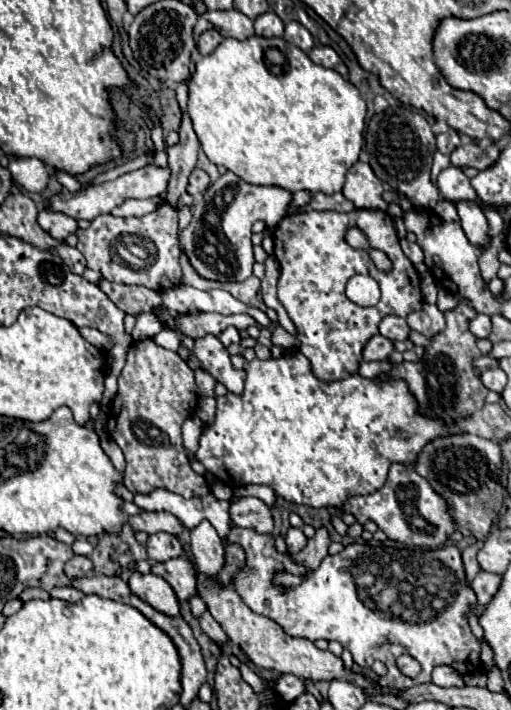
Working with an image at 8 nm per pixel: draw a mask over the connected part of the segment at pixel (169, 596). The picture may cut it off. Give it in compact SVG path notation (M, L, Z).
M132 572L132 576L128 578L128 586L140 600L148 602L158 612L168 614L168 616L180 614L180 602L174 590L168 586L168 582L164 582L164 578L156 574L144 576L140 572Z

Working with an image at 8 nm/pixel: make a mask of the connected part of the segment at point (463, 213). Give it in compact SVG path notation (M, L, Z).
M456 202L458 216L462 222L462 228L466 232L466 238L480 248L490 246L490 236L488 236L488 220L482 212L482 208L476 202Z

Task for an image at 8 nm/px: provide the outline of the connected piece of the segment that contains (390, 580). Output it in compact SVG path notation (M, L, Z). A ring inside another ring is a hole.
M232 526L222 542L224 546L240 544L246 554L244 568L234 574L232 584L234 590L244 600L244 604L250 606L250 610L276 620L290 636L302 636L308 640L324 638L340 642L342 648L352 652L354 662L362 668L372 666L374 660L384 662L388 674L386 682L380 682L380 686L410 688L416 684L424 684L430 680L432 668L442 664L452 666L460 674L468 674L482 668L480 642L474 638L466 620L466 612L470 610L472 604L476 604L476 594L466 580L462 556L454 544L436 550L418 550L418 548L414 550L404 546L374 548L368 544L348 544L340 554L326 556L316 570L304 570L304 566L296 564L288 552L280 554L276 550L272 534L258 534L248 528ZM278 572L296 574L302 578L302 582L286 590L284 586L274 582L274 576ZM400 654L410 654L422 664L422 672L416 678L408 678L396 668L396 658Z

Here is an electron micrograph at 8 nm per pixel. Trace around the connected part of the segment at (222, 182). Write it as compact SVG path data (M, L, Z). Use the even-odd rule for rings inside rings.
M226 172L224 176L220 176L192 206L192 220L188 224L188 228L180 234L180 244L186 250L192 266L196 268L196 272L208 280L220 280L220 282L228 282L228 280L246 280L248 276L252 276L252 264L254 264L254 256L252 256L252 224L257 220L266 222L267 227L275 228L280 220L286 216L286 208L290 204L292 192L290 190L280 190L280 186L254 186L244 182L240 176L236 176L234 172Z

